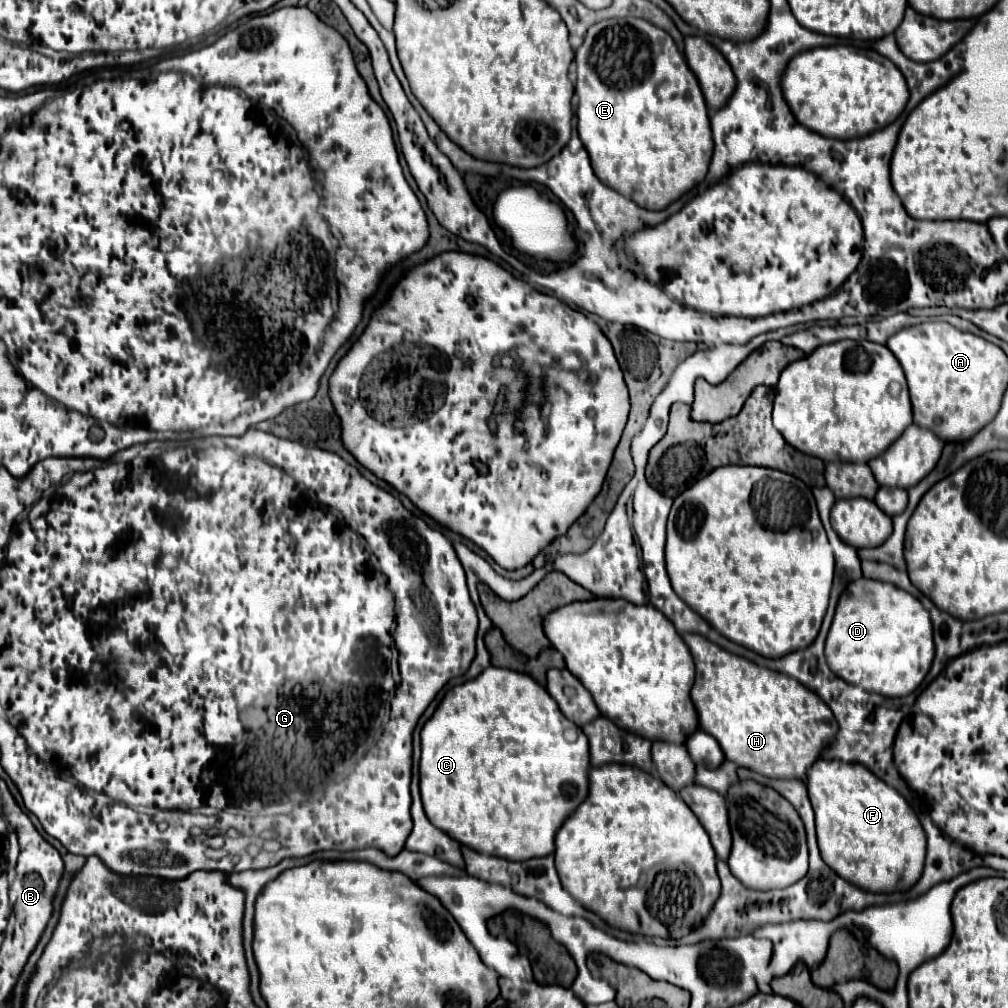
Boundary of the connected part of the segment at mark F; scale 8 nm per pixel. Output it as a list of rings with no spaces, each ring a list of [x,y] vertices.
[[[819,760],[809,768],[807,790],[815,810],[817,842],[823,862],[865,892],[909,890],[923,874],[925,832],[917,814],[897,790],[865,766]]]

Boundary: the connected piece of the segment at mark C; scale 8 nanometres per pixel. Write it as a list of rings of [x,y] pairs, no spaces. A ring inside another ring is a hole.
[[[489,666],[487,670],[483,670],[483,674],[479,674],[479,678],[449,690],[445,694],[443,702],[439,704],[439,708],[435,710],[435,714],[431,716],[431,720],[425,722],[425,726],[421,730],[419,774],[421,774],[423,808],[425,808],[427,818],[431,818],[431,824],[439,826],[439,830],[443,830],[447,836],[455,838],[459,844],[465,844],[481,854],[499,856],[499,858],[507,858],[507,860],[515,860],[515,862],[525,862],[525,860],[547,856],[547,854],[555,852],[555,836],[559,832],[559,826],[563,826],[563,822],[567,818],[571,818],[571,814],[575,814],[577,806],[581,806],[581,802],[585,802],[585,798],[589,794],[589,790],[587,790],[589,788],[587,736],[583,734],[583,730],[579,726],[575,726],[571,720],[567,720],[561,714],[557,702],[531,676],[515,672],[515,670],[507,670],[507,668]]]

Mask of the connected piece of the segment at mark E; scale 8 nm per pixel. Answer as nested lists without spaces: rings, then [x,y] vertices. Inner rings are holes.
[[[611,18],[611,20],[603,20],[599,24],[593,24],[587,30],[585,42],[575,52],[575,62],[577,62],[577,86],[575,86],[575,92],[577,92],[579,98],[577,131],[585,150],[589,152],[589,158],[591,158],[591,164],[593,164],[593,170],[595,170],[597,178],[605,186],[609,186],[615,192],[619,192],[619,194],[627,196],[629,200],[637,202],[637,206],[641,206],[641,208],[665,210],[671,202],[679,200],[693,186],[697,186],[699,182],[705,180],[705,174],[709,170],[709,162],[711,162],[711,156],[713,156],[713,142],[709,140],[711,138],[711,128],[709,128],[707,104],[705,104],[705,98],[703,98],[703,92],[699,88],[699,82],[697,82],[695,74],[689,70],[685,58],[681,56],[681,52],[677,50],[673,38],[665,30],[653,26],[651,22],[645,22],[641,18]]]

